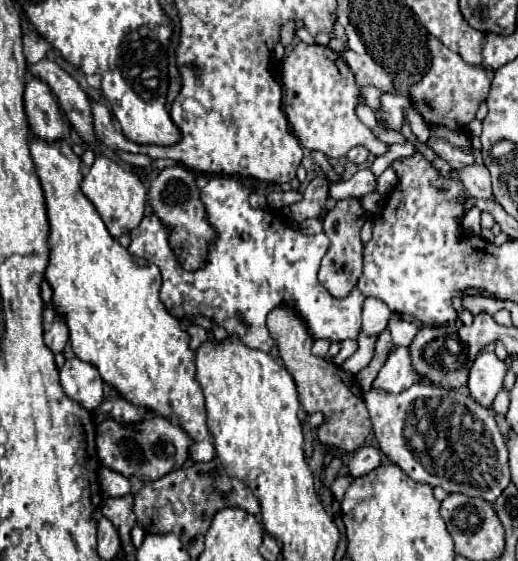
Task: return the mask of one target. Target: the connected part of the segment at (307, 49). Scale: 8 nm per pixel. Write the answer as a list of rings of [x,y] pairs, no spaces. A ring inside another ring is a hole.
[[[298,43],[292,53],[284,59],[282,67],[282,89],[284,89],[284,113],[288,123],[304,149],[318,149],[330,159],[344,157],[352,147],[362,145],[374,155],[388,151],[388,145],[378,141],[374,133],[356,117],[356,95],[364,93],[372,109],[380,107],[380,89],[368,85],[358,87],[356,79],[342,59],[330,47]]]

